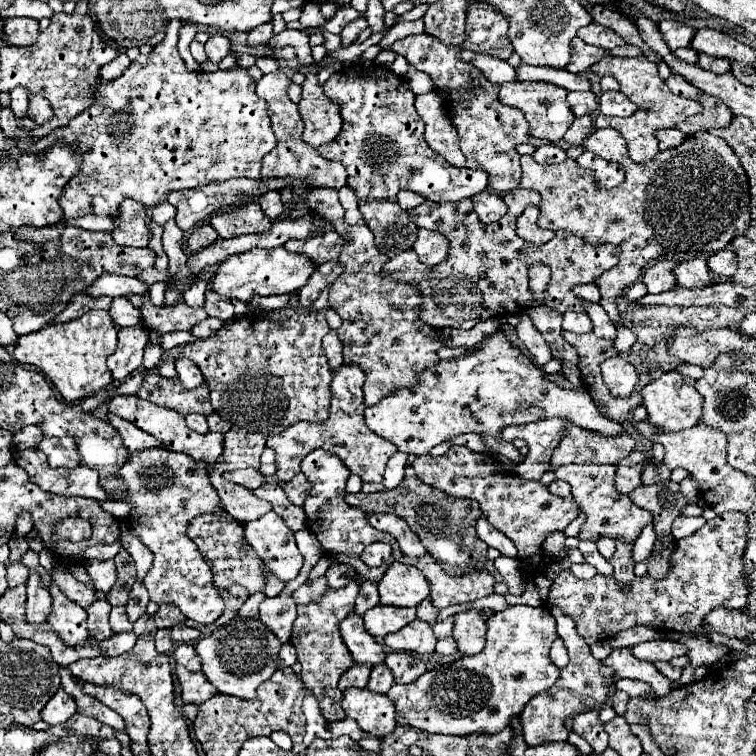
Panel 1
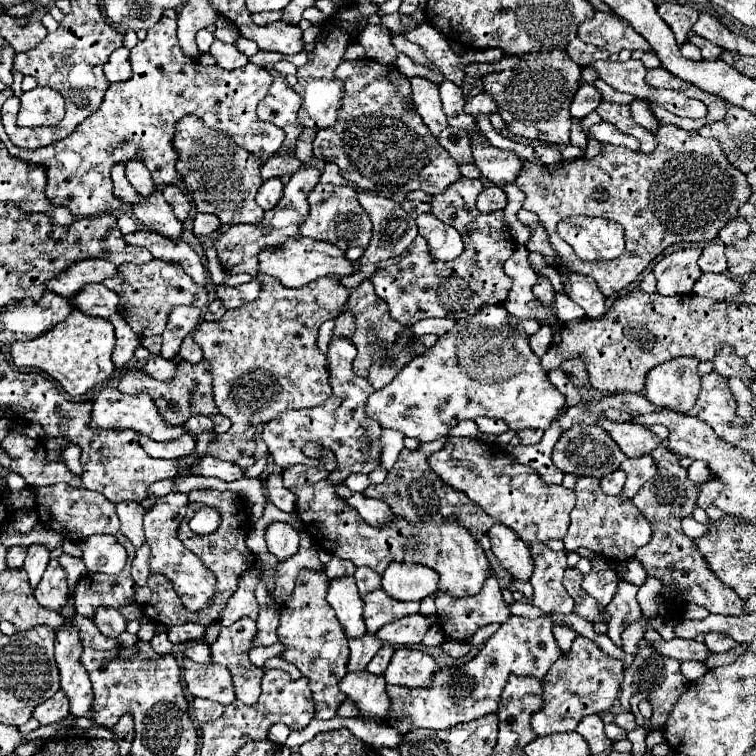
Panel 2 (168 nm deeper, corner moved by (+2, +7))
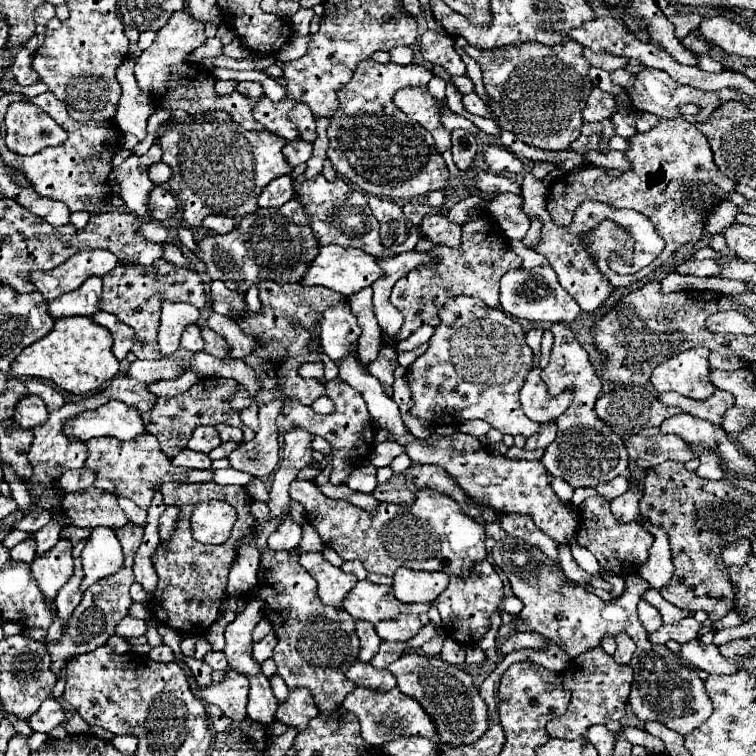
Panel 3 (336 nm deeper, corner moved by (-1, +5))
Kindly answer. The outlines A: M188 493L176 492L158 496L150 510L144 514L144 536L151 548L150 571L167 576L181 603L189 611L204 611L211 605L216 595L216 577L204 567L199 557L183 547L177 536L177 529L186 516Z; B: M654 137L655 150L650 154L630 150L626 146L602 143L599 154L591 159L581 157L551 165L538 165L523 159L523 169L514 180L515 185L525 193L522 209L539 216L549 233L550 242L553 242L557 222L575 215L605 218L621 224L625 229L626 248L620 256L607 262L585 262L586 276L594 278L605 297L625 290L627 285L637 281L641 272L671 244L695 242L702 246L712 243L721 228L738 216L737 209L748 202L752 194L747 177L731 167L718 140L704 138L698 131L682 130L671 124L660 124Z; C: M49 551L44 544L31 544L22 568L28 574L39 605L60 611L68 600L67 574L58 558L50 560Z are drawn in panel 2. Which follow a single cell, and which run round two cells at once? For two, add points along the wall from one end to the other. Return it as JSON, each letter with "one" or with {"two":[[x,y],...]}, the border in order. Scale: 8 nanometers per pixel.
{"A":"one","B":"one","C":{"two":[[49,558],[39,581],[33,589]]}}

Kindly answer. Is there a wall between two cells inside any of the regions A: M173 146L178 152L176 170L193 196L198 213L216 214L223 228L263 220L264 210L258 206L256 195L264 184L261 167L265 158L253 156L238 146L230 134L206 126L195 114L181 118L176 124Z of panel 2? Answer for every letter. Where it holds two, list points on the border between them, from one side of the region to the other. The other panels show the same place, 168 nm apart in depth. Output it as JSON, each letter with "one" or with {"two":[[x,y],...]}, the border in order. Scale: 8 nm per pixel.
{"A":"one"}

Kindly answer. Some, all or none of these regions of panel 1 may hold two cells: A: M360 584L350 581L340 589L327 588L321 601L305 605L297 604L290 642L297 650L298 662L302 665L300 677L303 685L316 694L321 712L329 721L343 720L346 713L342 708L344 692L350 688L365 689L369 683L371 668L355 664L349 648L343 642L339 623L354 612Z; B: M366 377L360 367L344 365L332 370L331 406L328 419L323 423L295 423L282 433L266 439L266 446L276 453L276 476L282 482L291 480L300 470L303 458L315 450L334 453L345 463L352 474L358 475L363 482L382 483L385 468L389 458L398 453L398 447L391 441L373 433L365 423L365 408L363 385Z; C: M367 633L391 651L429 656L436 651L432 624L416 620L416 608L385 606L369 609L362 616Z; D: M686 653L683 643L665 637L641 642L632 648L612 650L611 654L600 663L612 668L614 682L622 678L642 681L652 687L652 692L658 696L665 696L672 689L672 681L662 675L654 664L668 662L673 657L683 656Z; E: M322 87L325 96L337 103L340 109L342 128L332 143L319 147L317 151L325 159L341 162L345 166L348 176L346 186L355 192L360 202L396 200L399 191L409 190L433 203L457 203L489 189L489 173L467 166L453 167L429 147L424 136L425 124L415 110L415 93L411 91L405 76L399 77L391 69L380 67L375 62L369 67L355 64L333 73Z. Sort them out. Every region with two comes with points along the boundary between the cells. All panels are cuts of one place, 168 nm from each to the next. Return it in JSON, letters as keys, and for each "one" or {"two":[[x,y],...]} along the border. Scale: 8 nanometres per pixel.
{"A":{"two":[[356,664],[353,664],[338,679],[337,686],[343,692]]},"B":"one","C":{"two":[[416,620],[408,622],[403,627],[390,632],[380,640]]},"D":{"two":[[631,648],[630,651],[639,659],[649,660],[654,663]]},"E":"one"}

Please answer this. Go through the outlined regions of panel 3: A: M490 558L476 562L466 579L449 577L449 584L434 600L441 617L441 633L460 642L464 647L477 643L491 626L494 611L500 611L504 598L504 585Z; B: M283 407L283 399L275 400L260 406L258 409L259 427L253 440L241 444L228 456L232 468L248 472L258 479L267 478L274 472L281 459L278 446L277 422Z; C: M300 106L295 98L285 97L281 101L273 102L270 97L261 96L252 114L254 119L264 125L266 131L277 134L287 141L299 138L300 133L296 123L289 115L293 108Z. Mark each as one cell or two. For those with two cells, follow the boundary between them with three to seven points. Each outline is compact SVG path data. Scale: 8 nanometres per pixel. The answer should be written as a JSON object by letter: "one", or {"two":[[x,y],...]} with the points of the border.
{"A":"one","B":"one","C":"one"}

